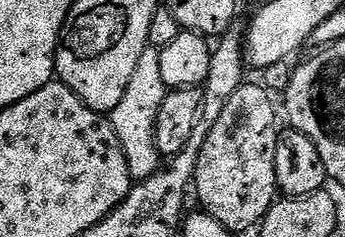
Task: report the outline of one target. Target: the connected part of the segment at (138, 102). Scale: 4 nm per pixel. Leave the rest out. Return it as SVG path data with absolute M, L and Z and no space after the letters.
M152 47L143 51L143 56L139 58L139 64L131 75L131 83L127 83L127 92L123 95L123 100L111 114L113 130L123 147L127 171L134 182L146 181L163 165L163 158L155 147L155 119L159 115L159 107L163 107L163 99L167 92L159 67L160 54L160 49Z

